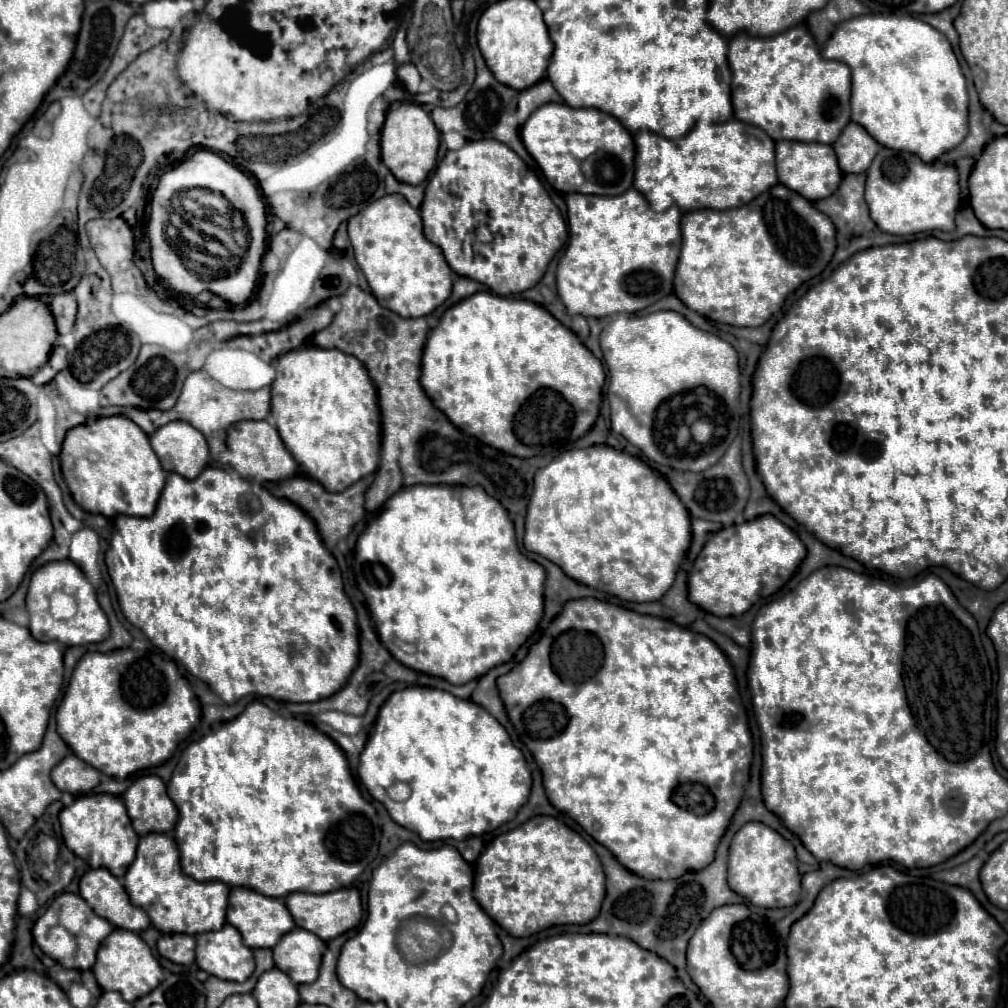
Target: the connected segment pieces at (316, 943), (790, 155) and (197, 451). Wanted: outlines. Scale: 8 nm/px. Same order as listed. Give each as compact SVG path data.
M294 928L284 934L280 942L272 948L276 966L284 970L296 984L314 982L318 978L324 950L324 940L300 928Z
M788 140L778 142L776 144L776 170L784 186L788 186L790 190L796 190L798 194L802 194L804 198L812 202L834 194L844 176L836 162L836 152L832 150L832 146L824 146L818 142L788 142Z
M168 422L150 436L152 448L166 472L176 472L188 480L196 478L208 464L206 438L188 422Z

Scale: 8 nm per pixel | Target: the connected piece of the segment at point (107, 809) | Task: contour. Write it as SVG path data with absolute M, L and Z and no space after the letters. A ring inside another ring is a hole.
M90 794L78 796L72 806L60 812L62 838L66 846L92 868L106 868L118 878L122 878L136 856L138 834L132 828L132 820L126 814L122 798L112 794Z

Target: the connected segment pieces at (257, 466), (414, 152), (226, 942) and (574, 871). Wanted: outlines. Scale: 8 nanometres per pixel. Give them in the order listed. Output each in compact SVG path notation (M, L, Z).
M244 420L228 428L228 450L234 454L234 460L240 468L250 468L250 476L258 482L280 482L298 472L296 460L286 450L284 442L278 436L278 430L266 420Z
M412 102L390 104L386 122L382 128L380 150L382 150L382 162L390 168L390 172L400 182L422 184L436 164L438 146L440 146L440 132L434 126L430 114L420 104L412 104Z
M224 924L218 932L196 936L196 964L220 980L246 982L254 972L254 954L242 942L242 934Z
M534 816L516 830L494 838L476 862L474 898L512 936L532 936L540 928L552 926L556 918L558 924L588 924L598 916L604 894L604 868L594 848L554 816Z

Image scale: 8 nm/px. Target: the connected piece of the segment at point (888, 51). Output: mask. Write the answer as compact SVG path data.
M866 14L866 16L856 16L850 18L846 22L842 22L832 38L828 40L828 44L822 50L824 58L830 60L838 60L844 62L852 68L852 122L858 122L860 126L864 126L868 130L868 134L872 134L882 146L892 148L892 150L908 150L916 156L920 156L924 162L934 162L938 156L942 156L944 152L956 148L968 134L968 90L966 90L966 76L958 64L958 58L952 52L950 42L946 40L946 36L942 32L938 32L936 28L932 28L930 24L912 18L912 16L898 16L898 14Z

